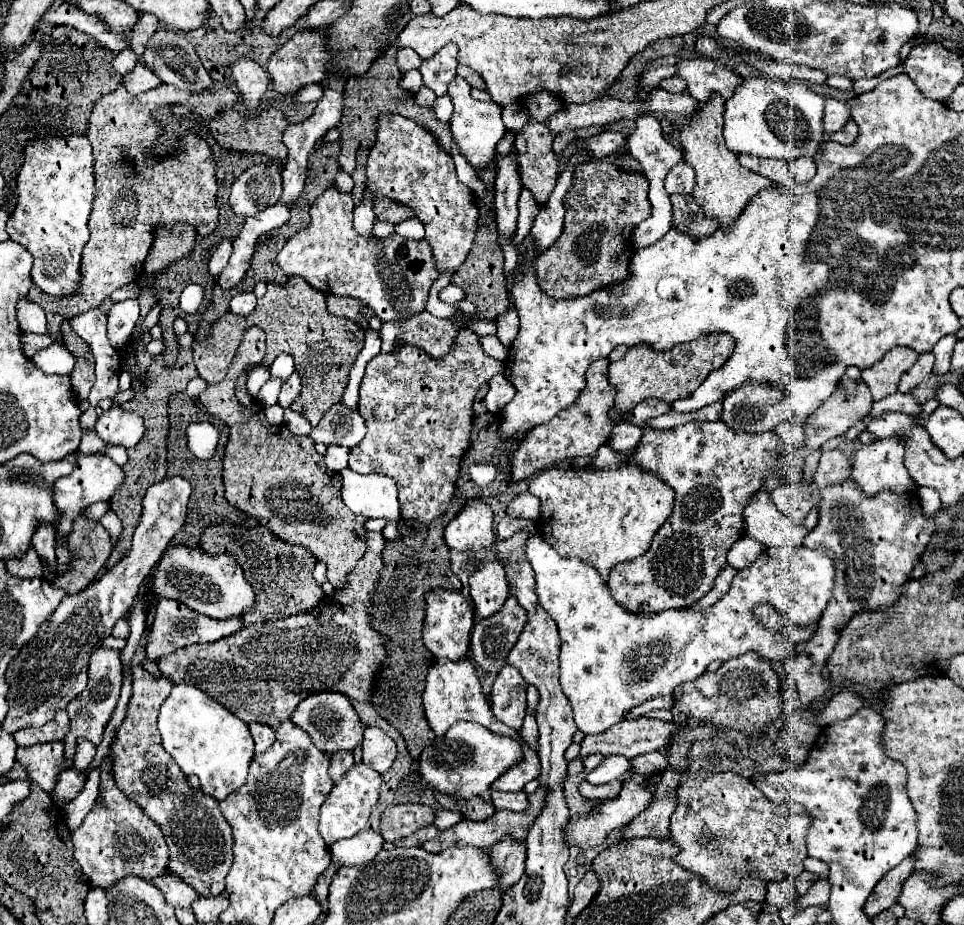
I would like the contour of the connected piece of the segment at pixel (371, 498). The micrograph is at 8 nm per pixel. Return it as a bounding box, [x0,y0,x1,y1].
[340,468,400,540]

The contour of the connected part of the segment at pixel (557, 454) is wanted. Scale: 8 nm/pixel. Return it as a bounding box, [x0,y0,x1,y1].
[510,358,614,482]

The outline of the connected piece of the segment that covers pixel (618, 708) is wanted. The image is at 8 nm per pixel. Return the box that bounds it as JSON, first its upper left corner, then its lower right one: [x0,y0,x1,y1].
[526,534,835,734]

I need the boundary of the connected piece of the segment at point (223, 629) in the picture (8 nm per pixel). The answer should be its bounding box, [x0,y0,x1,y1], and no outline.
[146,600,244,662]

